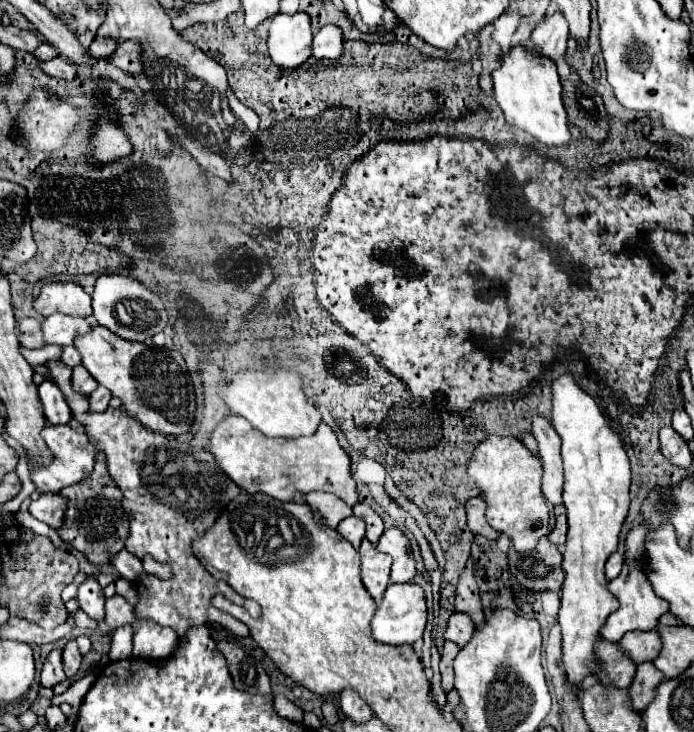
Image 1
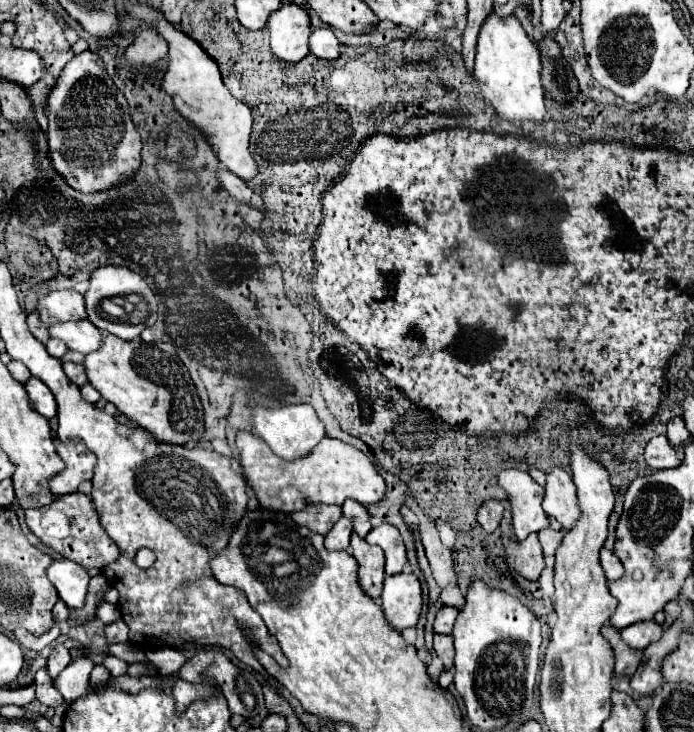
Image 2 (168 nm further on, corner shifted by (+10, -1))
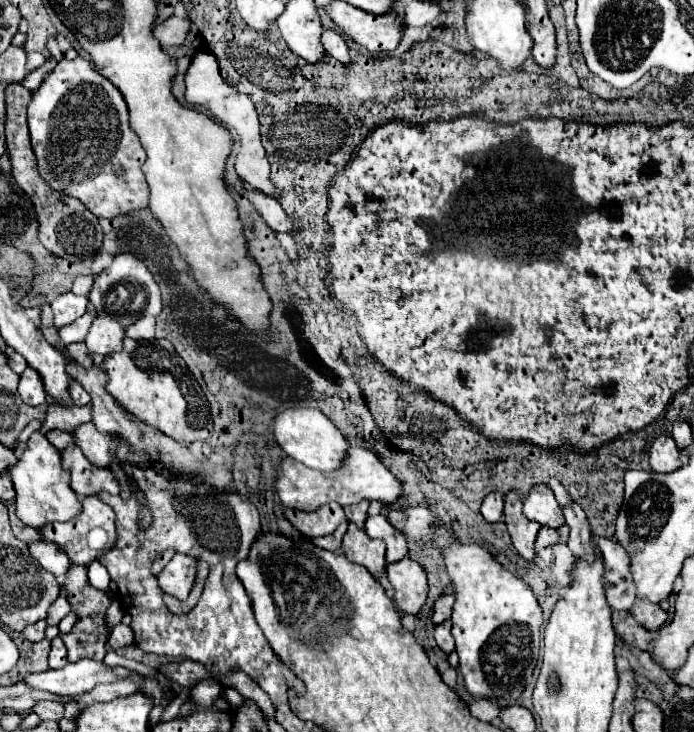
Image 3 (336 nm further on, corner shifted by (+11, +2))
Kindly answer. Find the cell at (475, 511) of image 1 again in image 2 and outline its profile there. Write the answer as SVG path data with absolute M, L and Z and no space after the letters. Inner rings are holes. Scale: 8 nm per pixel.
M485 500L477 510L477 522L487 534L491 534L499 526L501 516L503 516L503 504L499 500Z

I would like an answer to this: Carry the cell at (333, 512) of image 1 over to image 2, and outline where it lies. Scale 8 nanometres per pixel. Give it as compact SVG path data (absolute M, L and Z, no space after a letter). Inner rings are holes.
M307 506L305 510L301 512L293 512L291 518L297 522L297 524L305 524L309 526L313 532L317 534L327 534L333 524L341 518L341 506Z

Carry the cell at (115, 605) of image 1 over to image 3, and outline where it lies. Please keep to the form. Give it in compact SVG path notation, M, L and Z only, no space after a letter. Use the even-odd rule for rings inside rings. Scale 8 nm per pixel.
M118 623L118 625L112 629L108 643L110 643L110 647L112 647L114 651L116 651L116 649L124 649L124 647L128 647L128 645L134 645L134 633L132 633L132 629L130 629L128 625Z

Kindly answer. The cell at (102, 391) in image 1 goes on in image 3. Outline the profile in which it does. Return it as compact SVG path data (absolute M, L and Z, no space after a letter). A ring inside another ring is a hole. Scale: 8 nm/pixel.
M70 381L68 393L70 393L70 399L72 399L72 403L74 403L76 407L82 407L82 405L88 405L88 403L90 403L88 391L86 391L78 381Z

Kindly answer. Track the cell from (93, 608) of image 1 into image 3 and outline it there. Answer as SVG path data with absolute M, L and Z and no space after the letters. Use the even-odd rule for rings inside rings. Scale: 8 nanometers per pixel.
M38 539L38 541L28 541L28 551L44 569L54 573L58 577L58 581L64 579L64 573L68 571L68 565L70 565L64 549L60 549L52 541Z

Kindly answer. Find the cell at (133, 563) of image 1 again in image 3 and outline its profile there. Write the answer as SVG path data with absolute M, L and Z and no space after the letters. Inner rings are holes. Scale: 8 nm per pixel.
M84 497L82 505L84 505L84 509L82 509L80 517L76 517L72 521L66 521L66 523L46 525L42 529L42 537L48 539L48 541L58 543L66 551L66 555L72 563L90 565L90 561L98 559L102 553L112 549L112 545L116 541L116 525L114 525L116 517L114 517L112 507L102 503L98 497Z

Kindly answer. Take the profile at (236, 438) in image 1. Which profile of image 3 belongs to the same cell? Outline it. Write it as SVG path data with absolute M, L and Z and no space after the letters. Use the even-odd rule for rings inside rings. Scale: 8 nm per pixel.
M350 447L348 449L348 461L344 469L338 473L320 473L312 471L302 463L290 461L290 457L284 459L280 477L276 481L276 491L280 495L280 503L284 507L296 507L300 511L314 511L322 507L324 503L336 501L342 507L358 503L362 499L386 499L388 503L394 503L402 497L402 483L380 463L376 453L362 449L362 447Z

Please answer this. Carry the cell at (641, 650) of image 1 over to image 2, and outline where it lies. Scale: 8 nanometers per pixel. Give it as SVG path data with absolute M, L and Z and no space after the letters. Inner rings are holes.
M655 620L637 622L637 624L631 624L629 628L621 630L621 638L627 646L631 646L635 650L643 650L651 642L657 642L661 638L661 626Z

